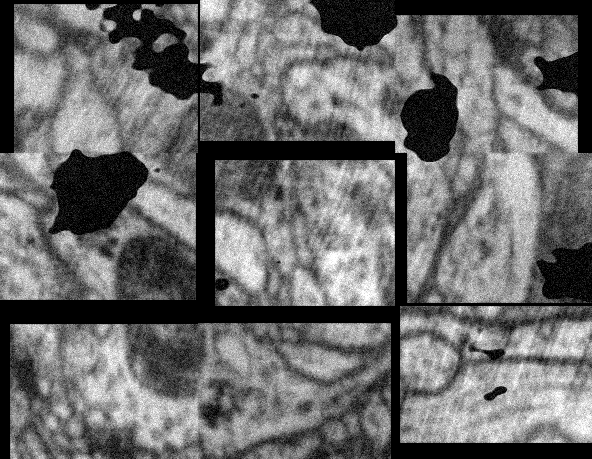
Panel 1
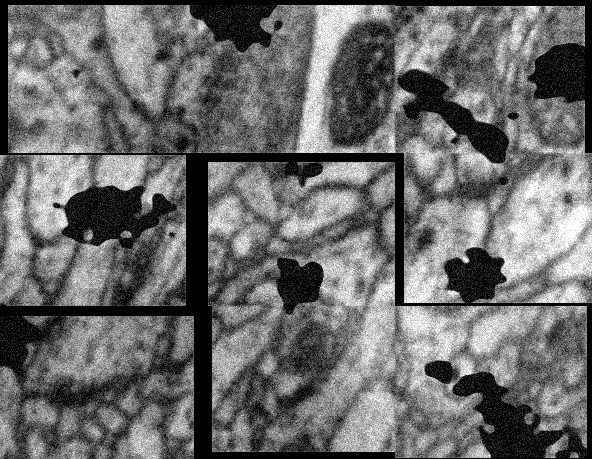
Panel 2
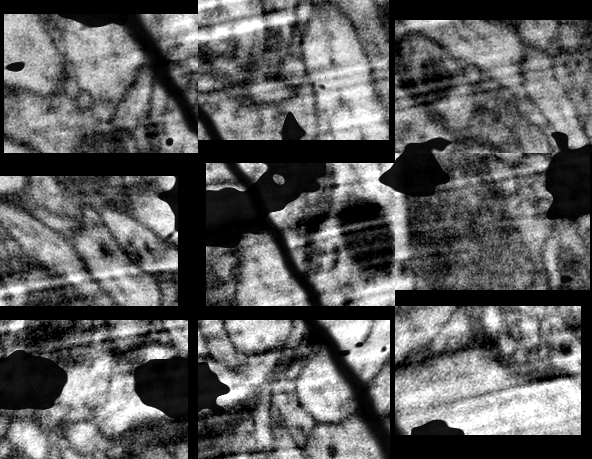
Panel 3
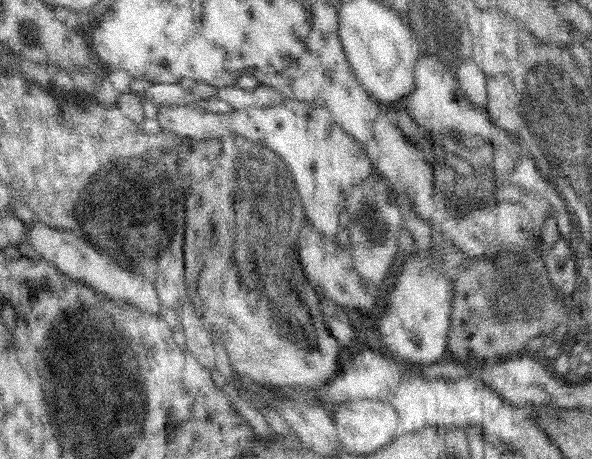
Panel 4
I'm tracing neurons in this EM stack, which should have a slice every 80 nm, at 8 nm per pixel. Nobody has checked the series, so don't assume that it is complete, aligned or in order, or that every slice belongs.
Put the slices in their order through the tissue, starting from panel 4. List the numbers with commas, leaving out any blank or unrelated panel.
4, 1, 3, 2

